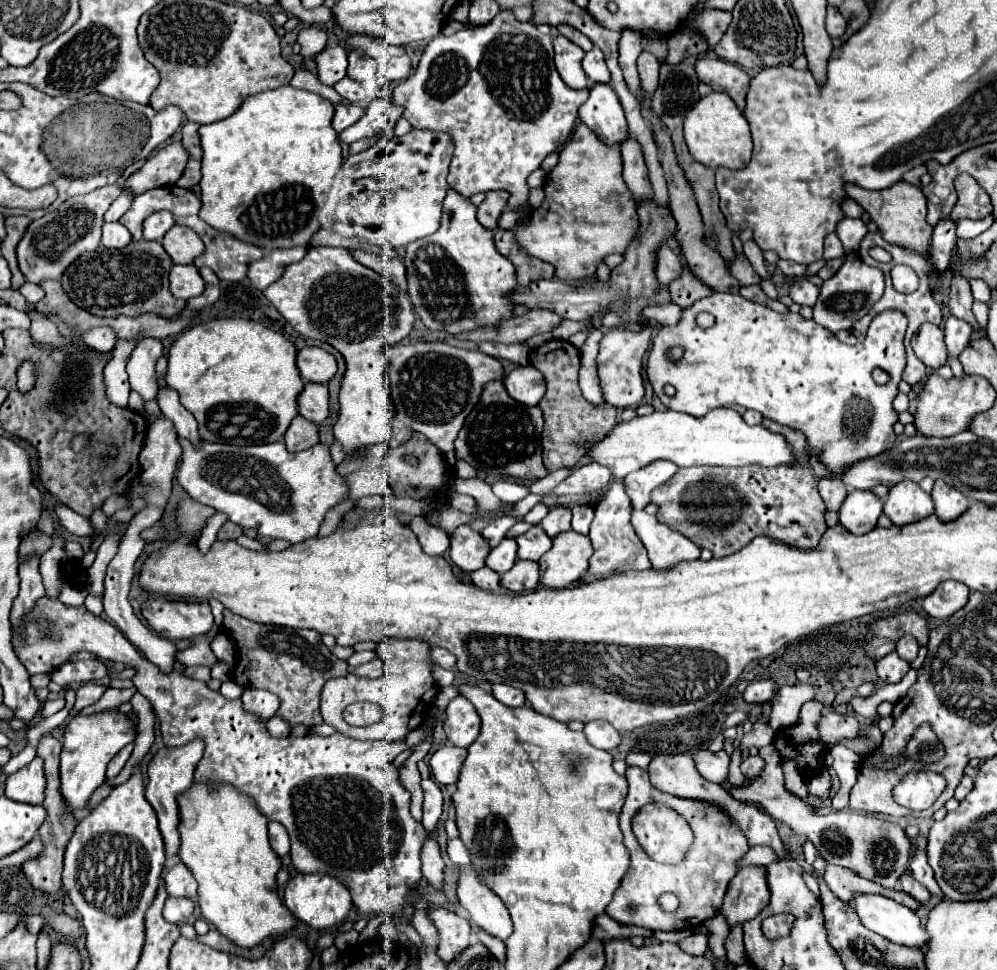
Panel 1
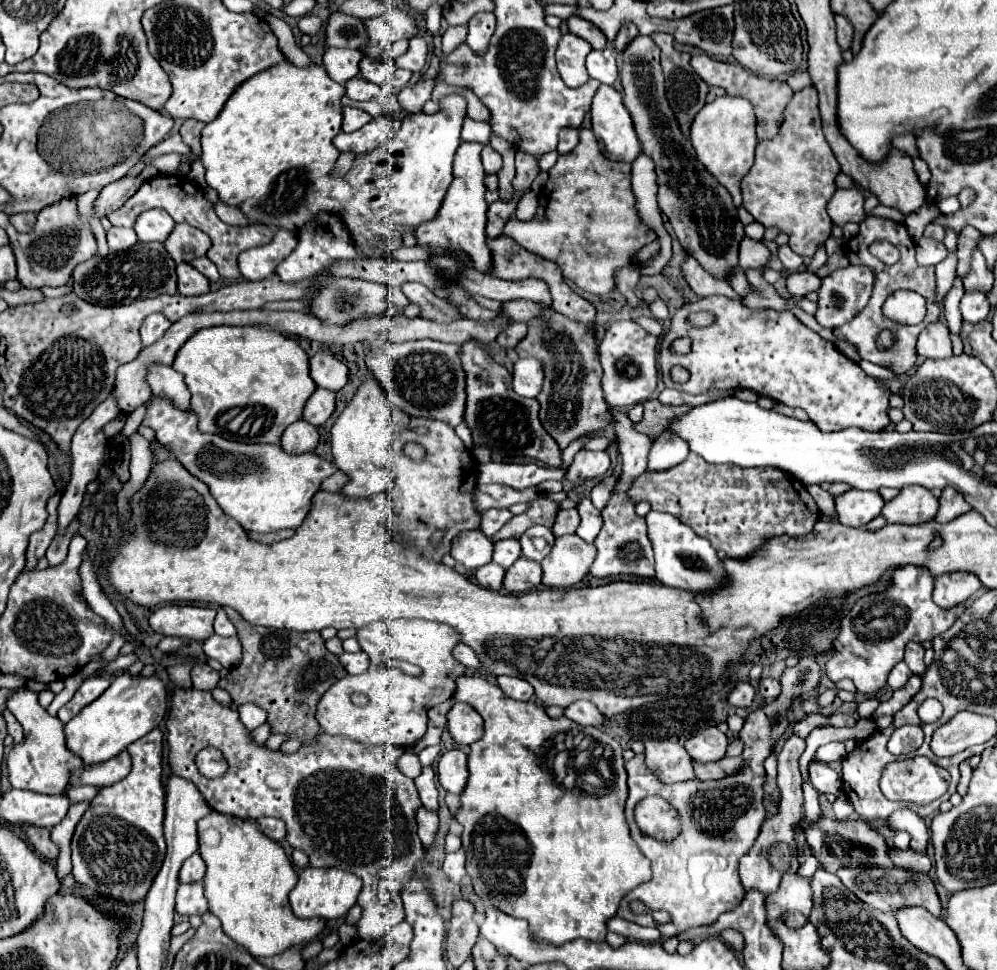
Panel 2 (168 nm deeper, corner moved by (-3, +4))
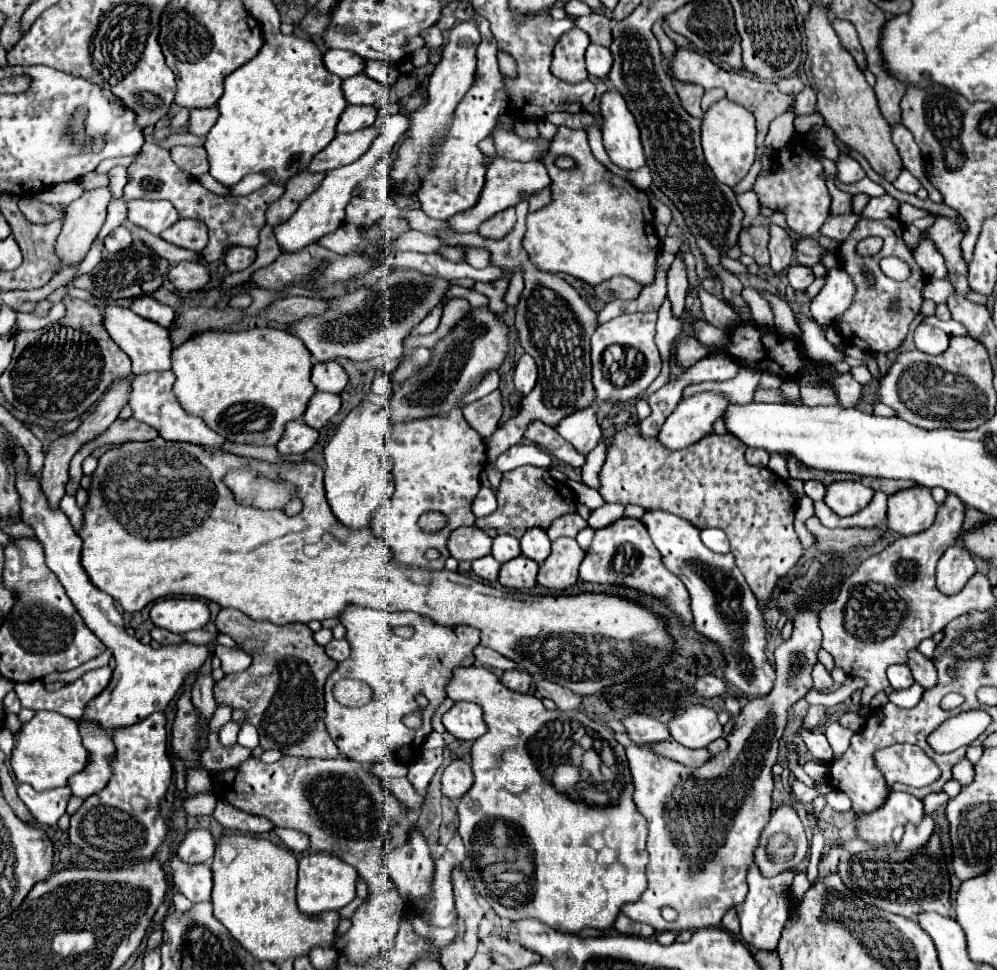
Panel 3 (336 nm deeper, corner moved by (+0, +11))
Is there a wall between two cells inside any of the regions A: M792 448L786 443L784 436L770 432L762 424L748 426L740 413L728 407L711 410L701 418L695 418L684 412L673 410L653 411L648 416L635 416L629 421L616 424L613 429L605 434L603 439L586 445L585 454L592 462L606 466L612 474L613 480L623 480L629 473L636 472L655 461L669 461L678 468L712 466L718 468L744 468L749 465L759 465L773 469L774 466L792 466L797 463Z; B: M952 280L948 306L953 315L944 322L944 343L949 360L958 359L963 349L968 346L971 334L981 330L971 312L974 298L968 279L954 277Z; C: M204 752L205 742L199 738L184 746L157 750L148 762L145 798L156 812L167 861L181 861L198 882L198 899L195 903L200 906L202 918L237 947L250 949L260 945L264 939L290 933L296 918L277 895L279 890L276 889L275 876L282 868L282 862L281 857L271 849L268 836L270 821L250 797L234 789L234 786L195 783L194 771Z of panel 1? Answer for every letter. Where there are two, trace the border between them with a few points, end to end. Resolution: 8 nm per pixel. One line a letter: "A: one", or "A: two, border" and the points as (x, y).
A: one
B: two, border (952, 316), (963, 319), (974, 330)
C: two, border (194, 781), (178, 798), (177, 859)

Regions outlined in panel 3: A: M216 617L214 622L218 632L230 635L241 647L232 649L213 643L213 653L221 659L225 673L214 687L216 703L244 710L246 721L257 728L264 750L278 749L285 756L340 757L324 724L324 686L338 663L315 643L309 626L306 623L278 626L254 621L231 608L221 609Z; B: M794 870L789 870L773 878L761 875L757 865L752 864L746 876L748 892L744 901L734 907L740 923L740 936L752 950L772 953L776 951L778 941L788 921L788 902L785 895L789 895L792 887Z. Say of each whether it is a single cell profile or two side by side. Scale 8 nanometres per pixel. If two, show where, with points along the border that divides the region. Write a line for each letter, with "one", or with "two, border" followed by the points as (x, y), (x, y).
A: two, border (241, 648), (249, 657), (249, 664), (243, 670), (225, 674)
B: one

